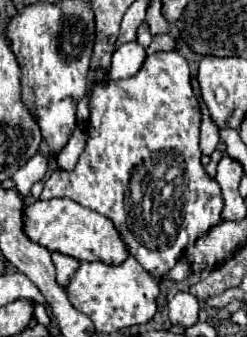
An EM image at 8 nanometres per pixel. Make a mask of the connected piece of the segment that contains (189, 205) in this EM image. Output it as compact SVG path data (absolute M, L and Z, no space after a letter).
M156 52L146 58L136 76L126 80L110 80L106 86L96 84L90 98L88 142L72 172L54 170L44 182L42 200L70 198L78 204L110 218L134 256L152 276L164 276L180 260L184 248L200 234L220 224L224 198L214 178L200 164L200 108L190 90L188 62L176 52Z

